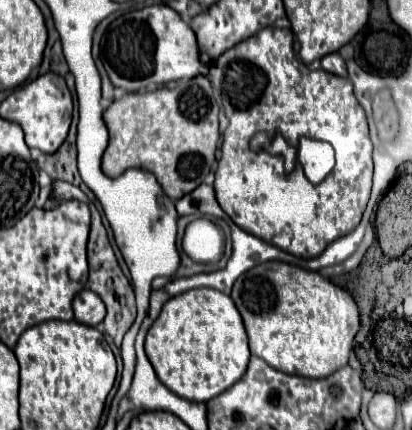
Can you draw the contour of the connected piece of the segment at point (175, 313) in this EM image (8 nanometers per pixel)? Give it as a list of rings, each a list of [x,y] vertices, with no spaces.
[[[195,288],[169,298],[147,332],[145,352],[157,378],[177,396],[195,402],[207,402],[231,388],[249,362],[243,320],[231,296],[213,288]]]

